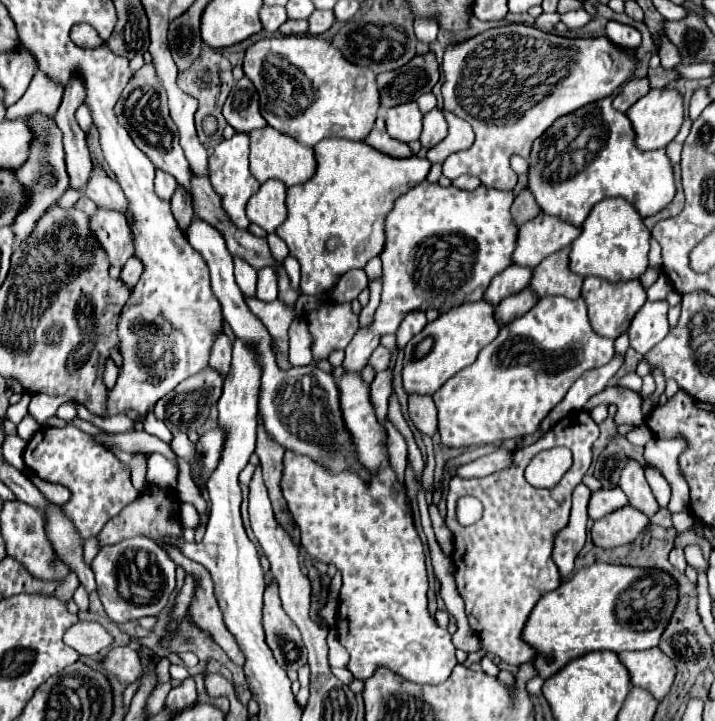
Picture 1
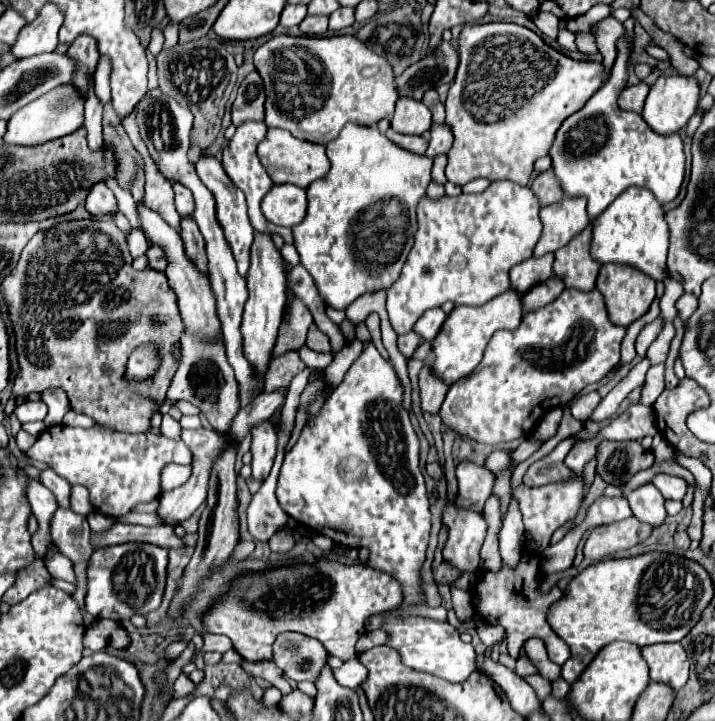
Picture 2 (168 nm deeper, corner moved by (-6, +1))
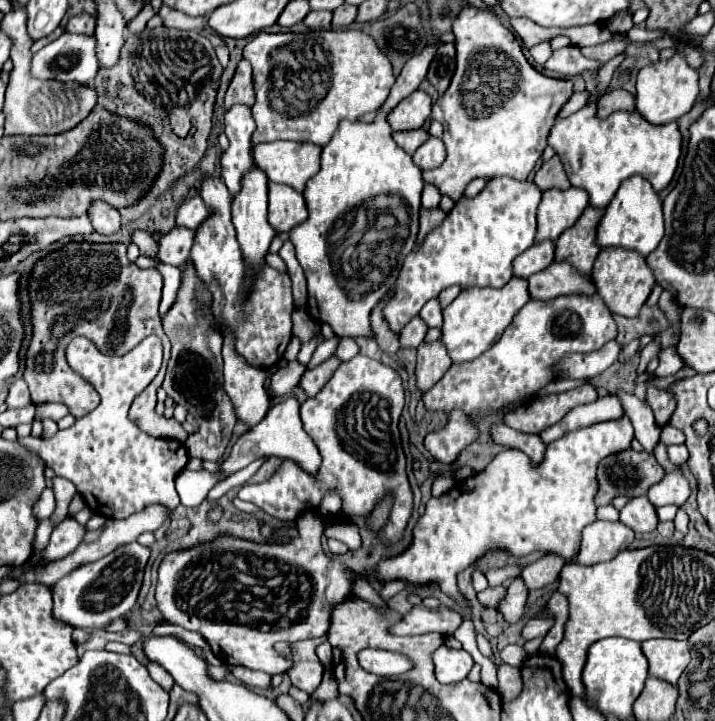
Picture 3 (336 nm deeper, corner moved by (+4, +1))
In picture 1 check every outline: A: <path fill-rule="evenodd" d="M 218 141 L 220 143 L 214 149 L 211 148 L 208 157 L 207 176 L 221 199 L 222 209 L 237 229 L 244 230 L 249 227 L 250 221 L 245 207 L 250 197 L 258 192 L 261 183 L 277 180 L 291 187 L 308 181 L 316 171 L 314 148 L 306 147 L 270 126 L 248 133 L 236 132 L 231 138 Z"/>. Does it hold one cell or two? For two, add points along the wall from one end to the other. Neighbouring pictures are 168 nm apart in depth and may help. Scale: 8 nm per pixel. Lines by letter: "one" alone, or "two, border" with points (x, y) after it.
A: two, border (247, 133), (248, 170), (260, 183)

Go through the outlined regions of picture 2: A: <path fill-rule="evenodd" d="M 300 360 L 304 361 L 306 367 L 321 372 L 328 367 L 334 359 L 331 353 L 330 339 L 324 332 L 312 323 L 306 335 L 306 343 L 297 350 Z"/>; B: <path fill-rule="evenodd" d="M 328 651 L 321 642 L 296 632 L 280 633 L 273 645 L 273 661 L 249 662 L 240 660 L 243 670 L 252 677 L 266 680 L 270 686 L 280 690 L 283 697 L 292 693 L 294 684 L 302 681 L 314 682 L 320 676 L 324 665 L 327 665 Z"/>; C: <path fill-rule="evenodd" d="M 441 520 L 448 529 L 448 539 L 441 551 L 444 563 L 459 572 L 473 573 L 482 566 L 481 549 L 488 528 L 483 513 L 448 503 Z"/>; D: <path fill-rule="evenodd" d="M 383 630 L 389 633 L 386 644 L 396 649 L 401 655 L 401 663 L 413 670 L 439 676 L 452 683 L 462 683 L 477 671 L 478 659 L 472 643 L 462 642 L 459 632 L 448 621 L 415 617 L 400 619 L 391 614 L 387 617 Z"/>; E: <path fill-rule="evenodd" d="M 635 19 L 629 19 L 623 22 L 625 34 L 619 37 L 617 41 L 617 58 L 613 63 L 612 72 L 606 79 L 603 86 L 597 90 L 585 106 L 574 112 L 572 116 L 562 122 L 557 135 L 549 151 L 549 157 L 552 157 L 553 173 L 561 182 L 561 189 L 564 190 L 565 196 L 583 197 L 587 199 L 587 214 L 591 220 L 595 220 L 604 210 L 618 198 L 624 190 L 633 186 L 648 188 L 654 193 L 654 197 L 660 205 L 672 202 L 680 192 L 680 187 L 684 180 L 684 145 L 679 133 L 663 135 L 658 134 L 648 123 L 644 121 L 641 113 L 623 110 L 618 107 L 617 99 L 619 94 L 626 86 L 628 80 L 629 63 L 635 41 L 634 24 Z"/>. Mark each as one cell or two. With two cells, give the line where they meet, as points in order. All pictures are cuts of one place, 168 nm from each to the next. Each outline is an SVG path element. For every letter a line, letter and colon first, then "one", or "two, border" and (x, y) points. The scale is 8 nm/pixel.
A: two, border (304, 345), (316, 351), (330, 352)
B: two, border (273, 660), (281, 672), (293, 684)
C: one
D: one
E: one

